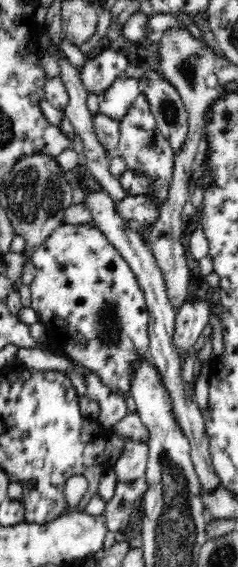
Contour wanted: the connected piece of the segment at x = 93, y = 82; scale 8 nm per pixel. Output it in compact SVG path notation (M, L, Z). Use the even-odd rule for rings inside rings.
M111 48L102 51L94 59L88 59L80 72L86 90L99 94L109 87L120 75L125 76L130 66L128 58L120 51Z

